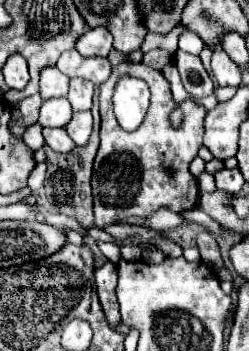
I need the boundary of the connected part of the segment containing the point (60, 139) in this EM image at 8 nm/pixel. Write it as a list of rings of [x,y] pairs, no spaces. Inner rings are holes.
[[[43,128],[43,136],[45,136],[45,144],[53,148],[55,152],[69,152],[75,148],[75,142],[67,136],[65,130],[45,130]]]

